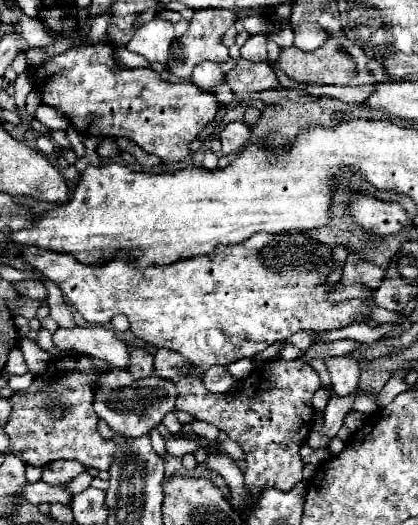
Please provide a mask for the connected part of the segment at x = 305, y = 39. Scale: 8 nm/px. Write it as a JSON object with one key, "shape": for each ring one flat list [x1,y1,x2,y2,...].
{"shape":[[315,23,295,25,293,29,295,29,295,35,297,35,297,47,305,49,305,51,315,51,327,39,327,33]]}

